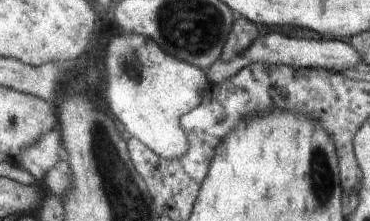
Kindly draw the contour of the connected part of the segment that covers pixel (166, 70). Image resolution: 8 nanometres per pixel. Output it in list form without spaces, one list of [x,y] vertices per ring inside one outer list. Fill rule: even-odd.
[[[124,30],[123,35],[113,37],[106,47],[105,77],[106,89],[103,98],[106,106],[125,125],[127,130],[146,143],[149,151],[157,153],[164,159],[178,159],[184,155],[190,155],[190,133],[186,131],[182,118],[194,111],[205,101],[206,94],[212,87],[207,73],[197,65],[188,63],[183,59],[178,59],[177,55],[172,55],[166,51],[161,44],[154,39],[138,33],[128,33]]]

